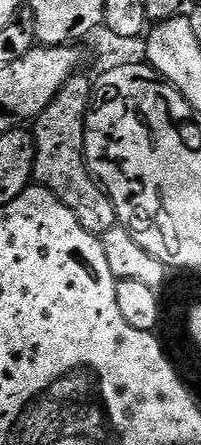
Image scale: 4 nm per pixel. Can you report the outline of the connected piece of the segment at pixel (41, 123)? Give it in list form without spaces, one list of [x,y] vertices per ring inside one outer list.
[[[84,75],[71,78],[35,119],[31,132],[37,144],[34,182],[51,190],[87,231],[100,235],[111,231],[119,222],[109,194],[95,180],[85,161],[85,117],[91,108],[94,88],[94,82]]]

